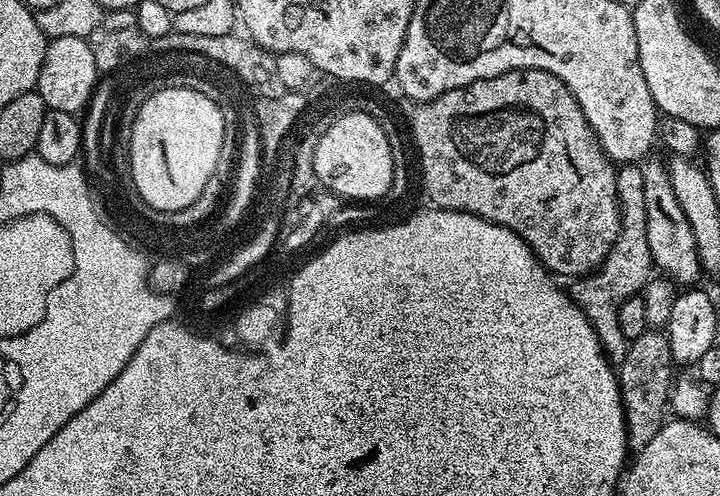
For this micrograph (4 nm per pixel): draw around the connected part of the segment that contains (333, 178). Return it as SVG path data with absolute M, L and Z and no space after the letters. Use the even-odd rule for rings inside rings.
M364 113L338 116L330 130L322 134L314 150L314 174L317 181L321 185L325 184L330 191L337 192L340 196L349 196L347 199L352 202L376 202L379 196L387 197L392 168L391 148L388 145L386 134L383 133L379 122Z

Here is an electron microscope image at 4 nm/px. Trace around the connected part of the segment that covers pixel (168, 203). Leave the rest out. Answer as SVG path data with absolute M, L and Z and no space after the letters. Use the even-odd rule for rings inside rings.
M194 89L160 90L146 100L130 128L128 164L138 194L160 212L176 212L190 206L215 174L222 150L222 108Z

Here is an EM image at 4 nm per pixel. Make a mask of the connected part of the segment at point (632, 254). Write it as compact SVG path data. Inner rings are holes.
M629 162L616 170L616 189L620 203L620 233L610 250L610 254L601 262L595 272L590 272L571 281L570 295L586 314L598 334L604 355L613 365L619 366L628 353L630 341L620 329L620 311L631 296L643 293L645 286L654 276L654 265L650 246L646 238L646 198L642 198L644 170L639 163Z

